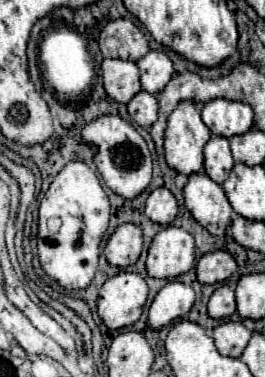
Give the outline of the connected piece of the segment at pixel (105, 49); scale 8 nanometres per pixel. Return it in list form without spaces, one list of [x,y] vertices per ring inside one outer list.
[[[112,20],[100,32],[100,52],[104,58],[120,58],[138,62],[148,54],[148,42],[138,26],[130,20]]]

